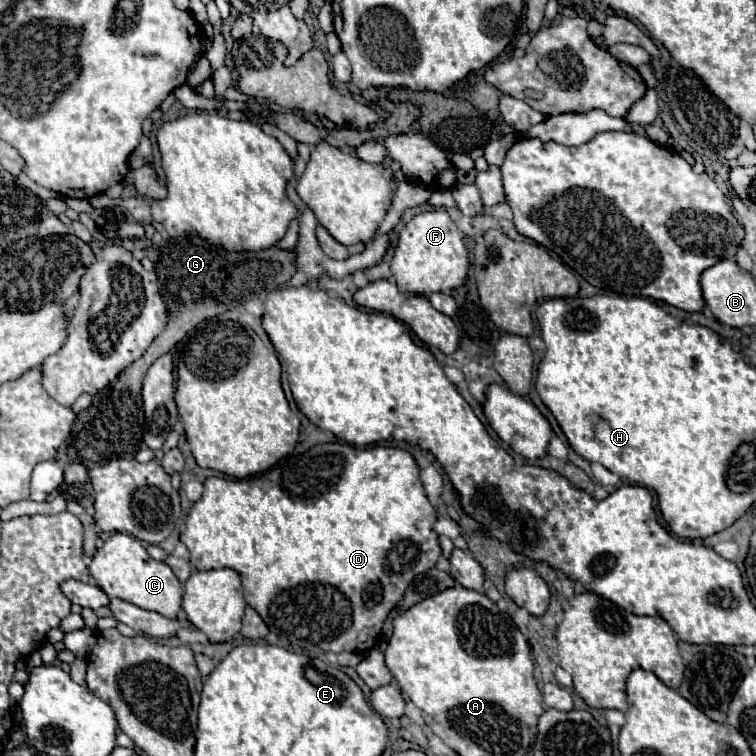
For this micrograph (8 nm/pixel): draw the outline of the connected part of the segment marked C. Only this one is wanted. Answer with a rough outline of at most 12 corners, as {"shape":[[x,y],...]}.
{"shape":[[128,533],[94,553],[108,597],[174,619],[182,583]]}

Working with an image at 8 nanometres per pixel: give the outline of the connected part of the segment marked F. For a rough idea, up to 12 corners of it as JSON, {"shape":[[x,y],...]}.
{"shape":[[444,209],[418,213],[390,263],[402,293],[450,293],[468,275]]}

